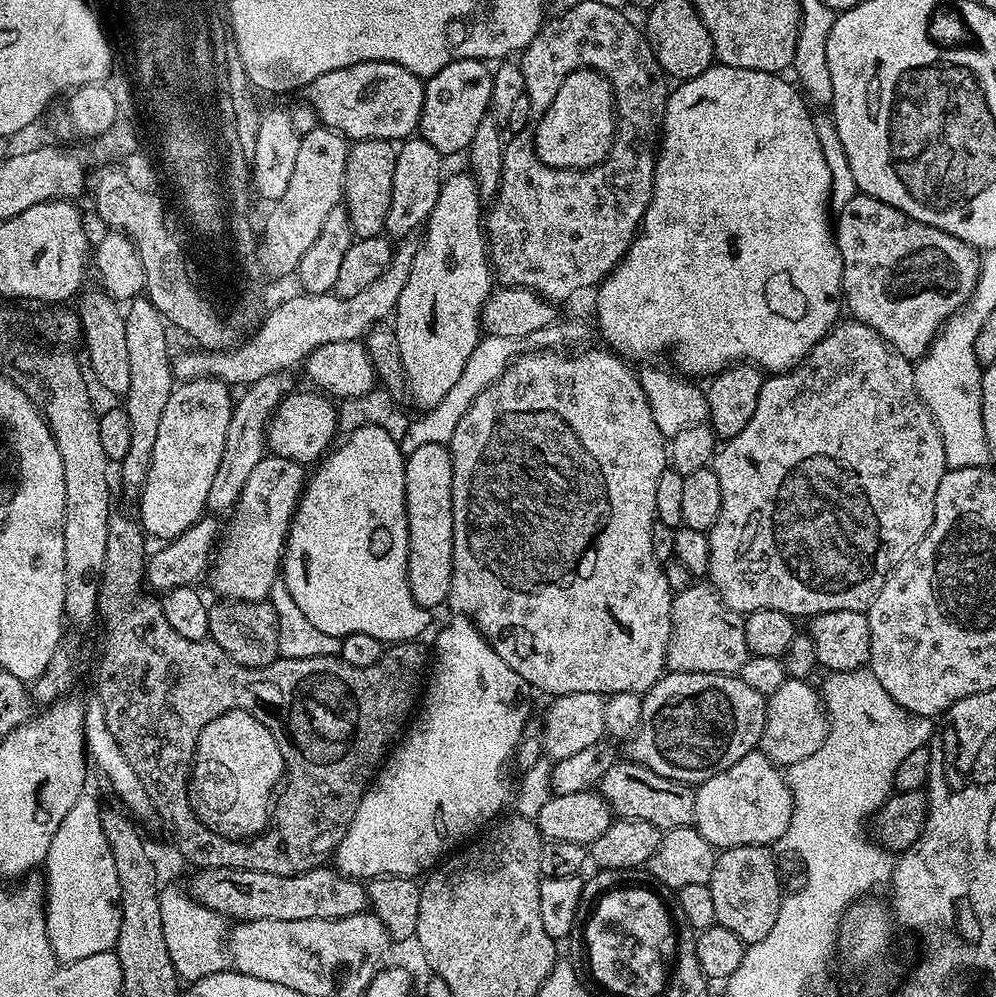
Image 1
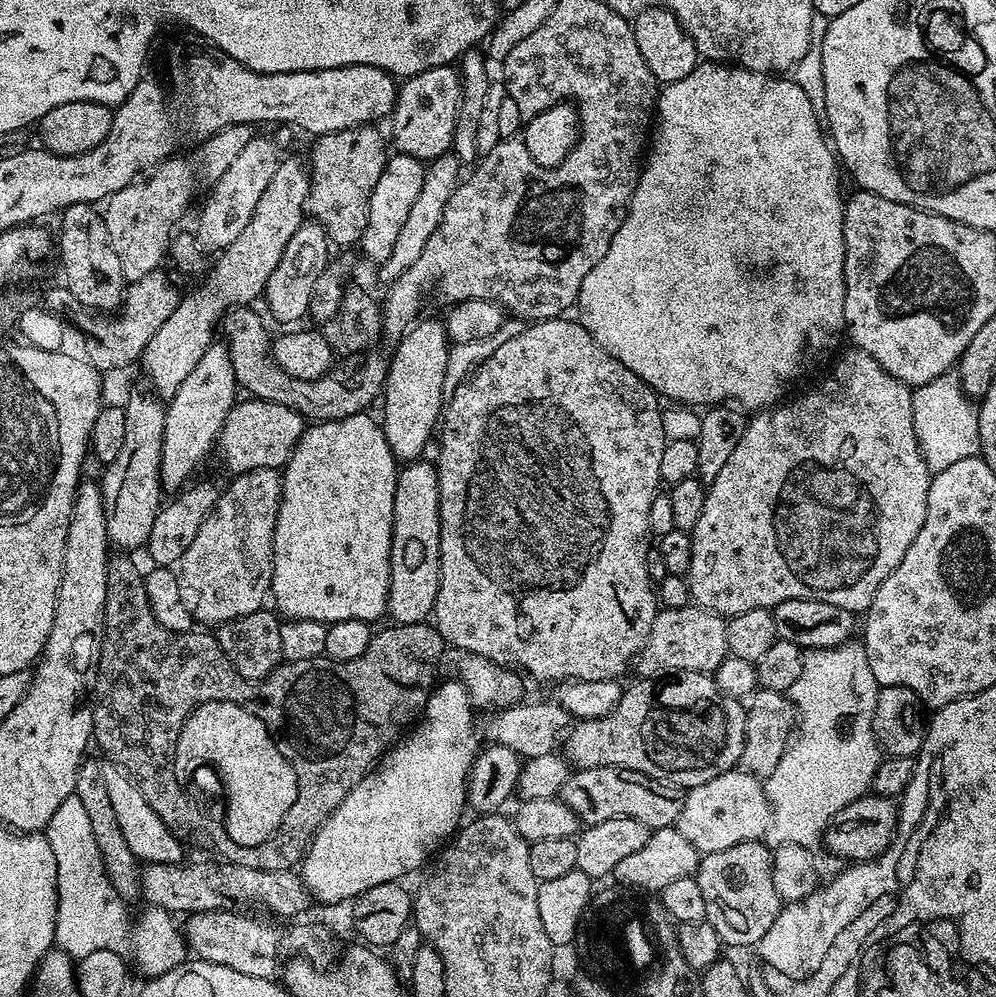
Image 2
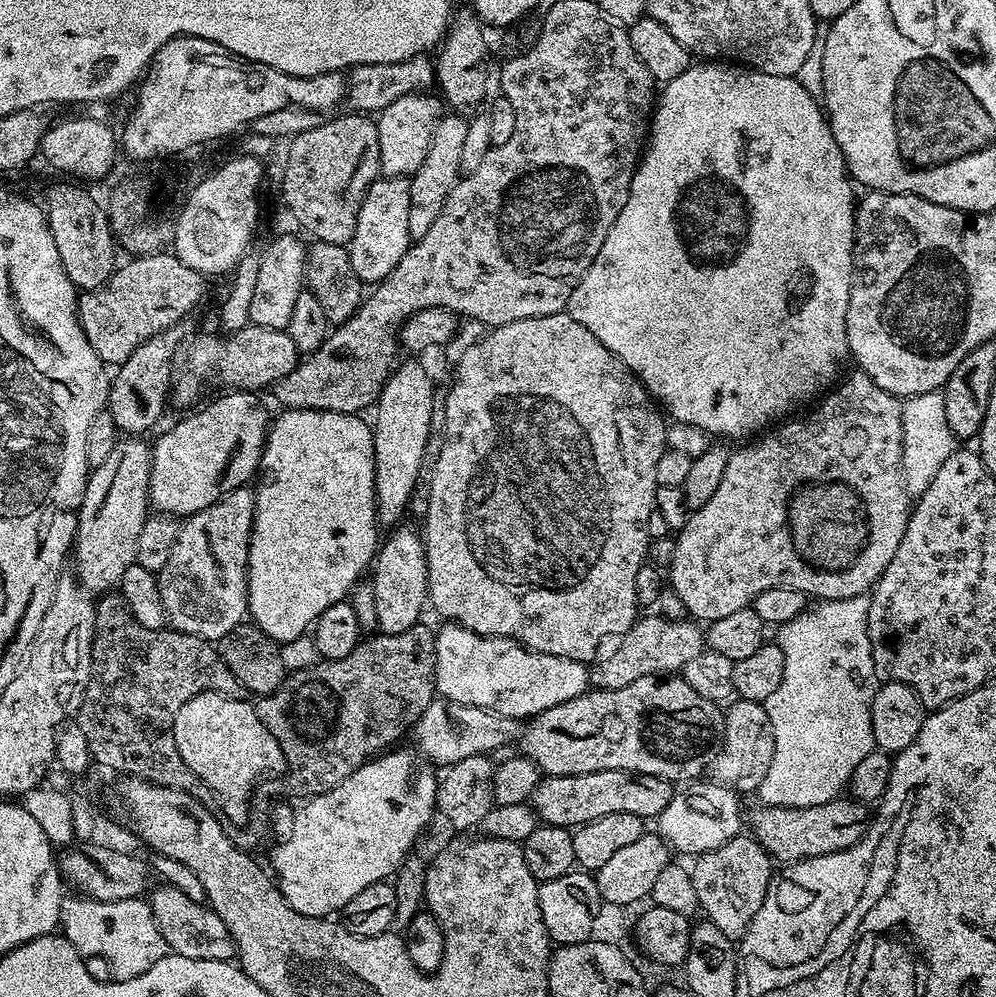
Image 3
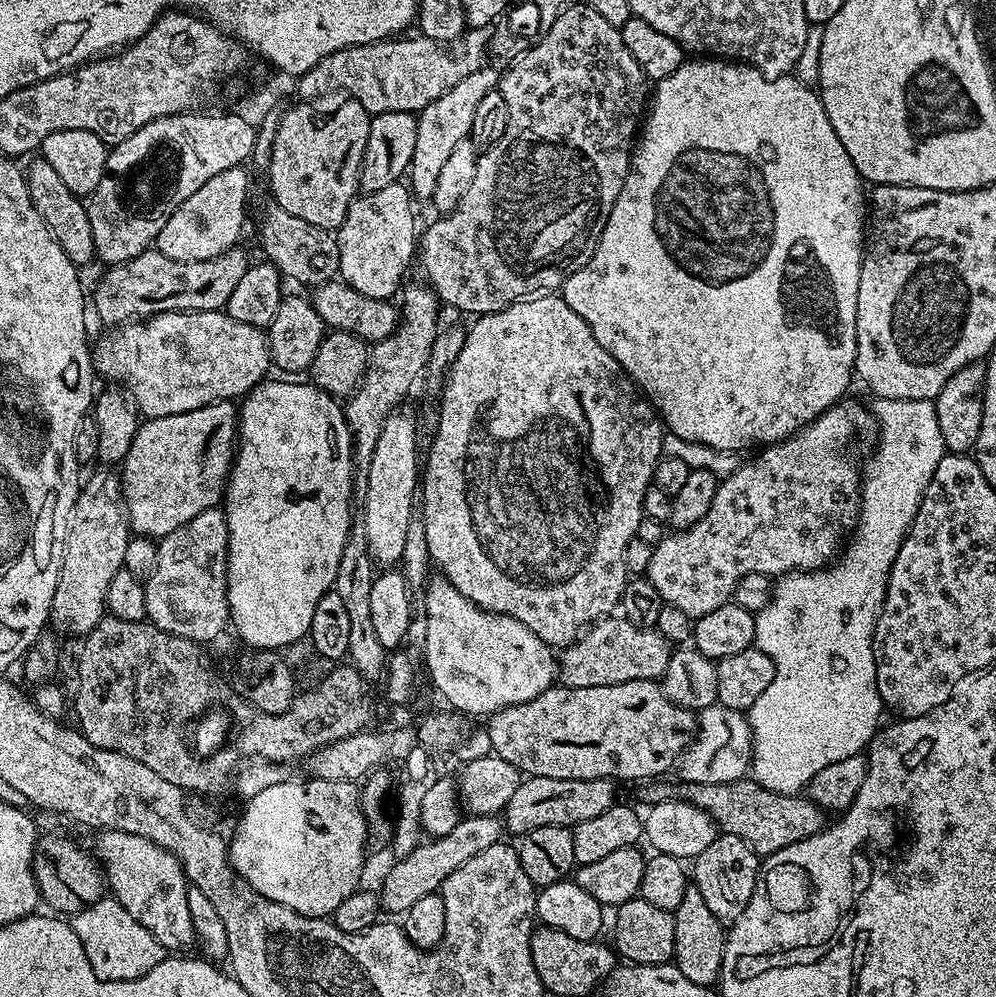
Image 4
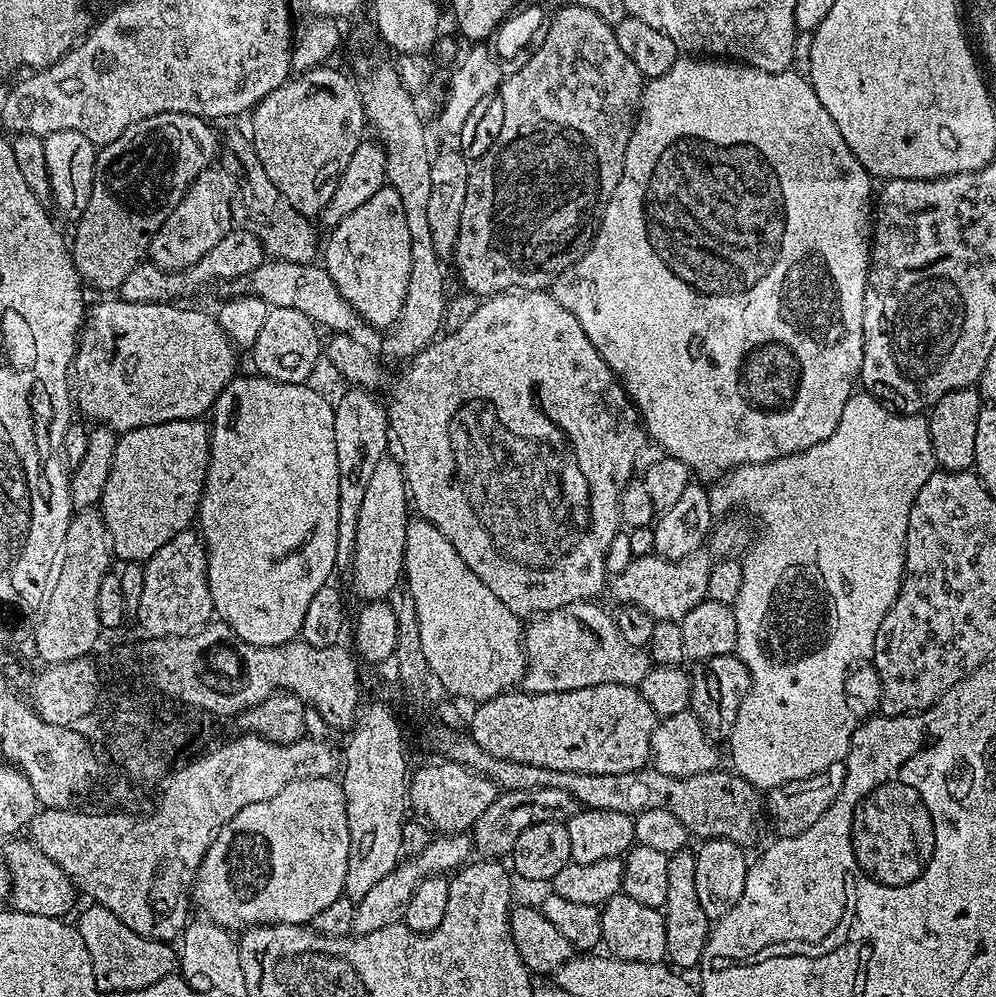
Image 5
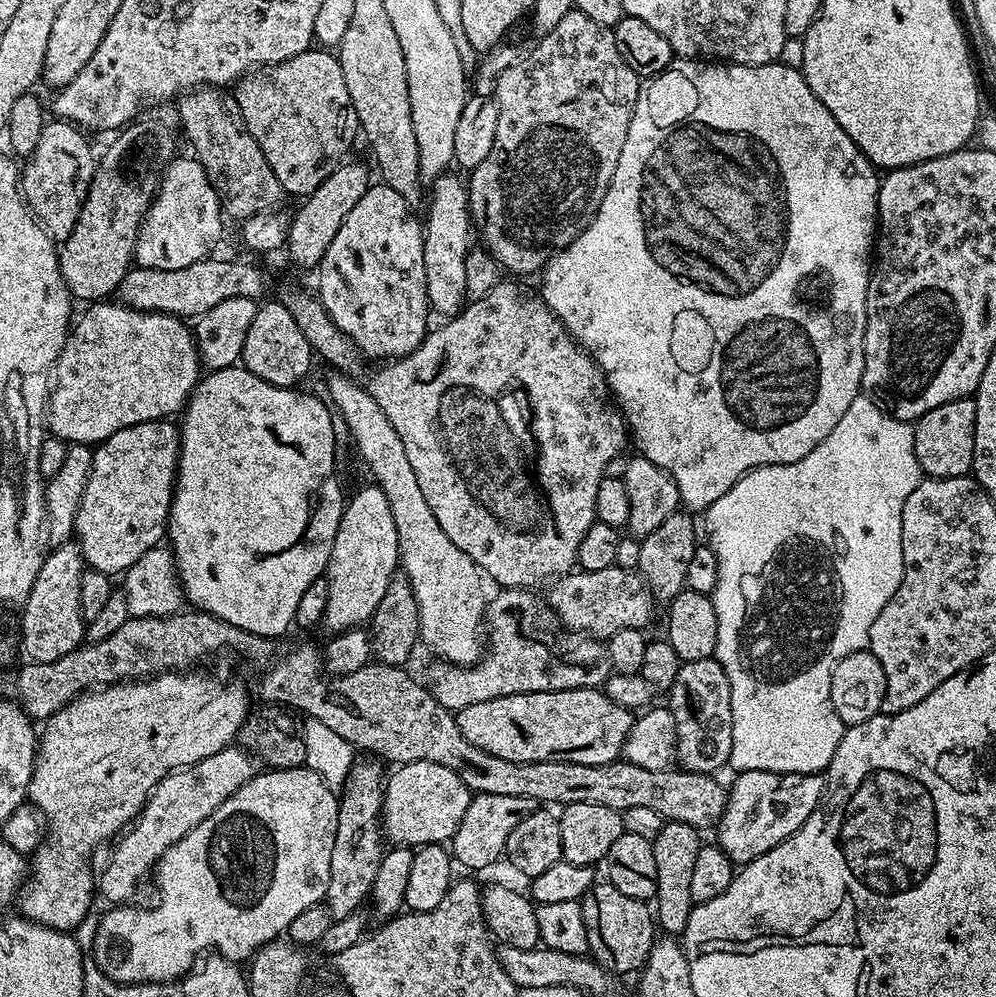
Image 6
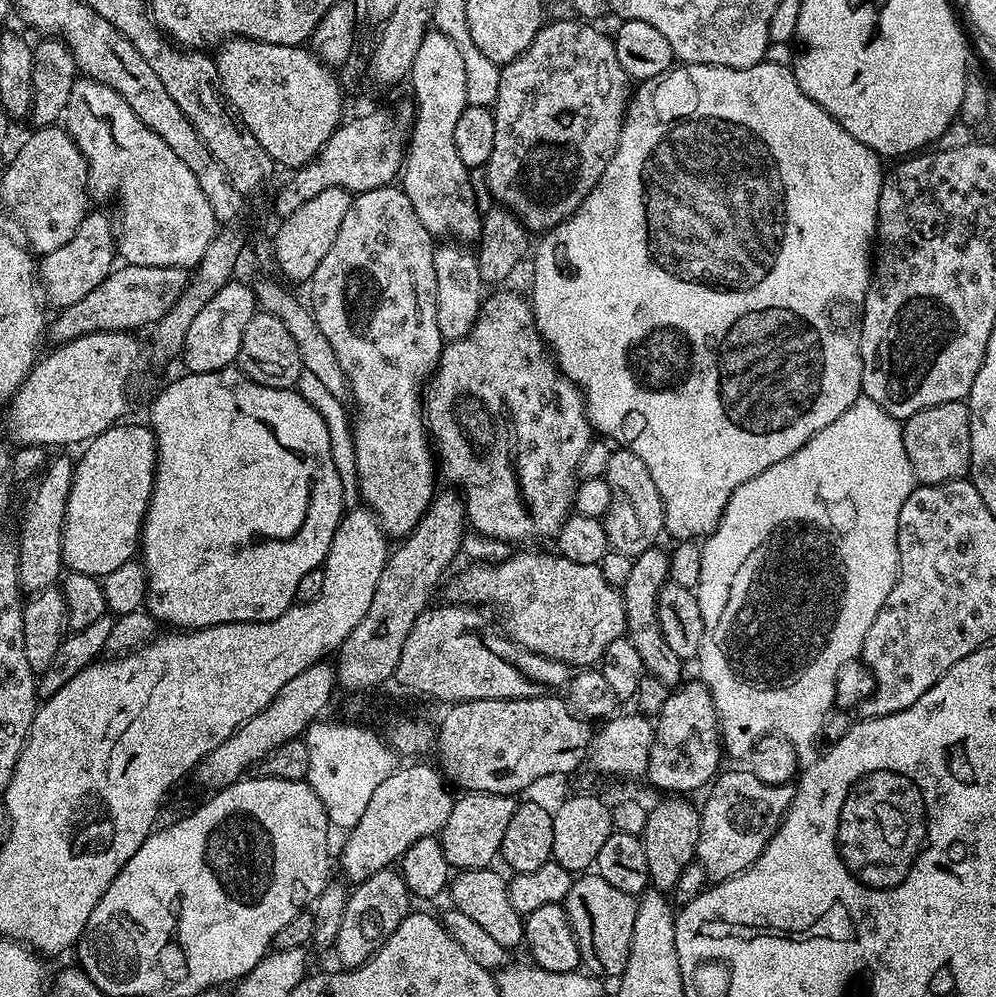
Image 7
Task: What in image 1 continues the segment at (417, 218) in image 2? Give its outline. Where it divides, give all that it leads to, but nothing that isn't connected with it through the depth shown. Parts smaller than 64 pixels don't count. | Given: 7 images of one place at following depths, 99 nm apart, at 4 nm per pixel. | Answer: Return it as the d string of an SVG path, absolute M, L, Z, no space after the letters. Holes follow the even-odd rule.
M401 239L395 245L392 261L382 278L374 278L374 282L370 282L362 294L292 296L263 317L259 327L247 337L248 344L241 343L227 352L195 350L177 357L175 355L170 362L173 377L180 382L197 380L198 377L214 377L230 386L247 386L258 382L258 378L266 378L275 372L283 373L288 370L284 368L294 367L299 360L300 363L307 361L309 354L315 348L326 346L326 342L360 340L373 324L387 321L395 313L398 294L402 294L402 286L406 286L406 278L410 278L410 266L414 262L417 247L415 239Z

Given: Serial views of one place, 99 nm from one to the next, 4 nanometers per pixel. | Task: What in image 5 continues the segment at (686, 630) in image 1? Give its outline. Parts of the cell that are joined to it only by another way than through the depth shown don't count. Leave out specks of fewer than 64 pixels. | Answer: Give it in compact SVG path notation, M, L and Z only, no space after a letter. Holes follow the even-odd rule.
M587 600L532 618L529 624L527 621L522 639L526 645L526 671L522 681L525 692L569 692L603 684L639 686L642 678L646 678L646 674L654 667L652 657L645 649L630 646L630 642L622 638L613 613L603 612L596 602Z

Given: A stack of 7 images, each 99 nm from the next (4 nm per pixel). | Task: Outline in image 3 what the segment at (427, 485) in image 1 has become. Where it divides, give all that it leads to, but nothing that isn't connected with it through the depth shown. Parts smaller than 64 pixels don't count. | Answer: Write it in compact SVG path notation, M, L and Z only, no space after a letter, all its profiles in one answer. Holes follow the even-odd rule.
M405 526L397 527L388 537L383 537L382 543L379 545L378 551L374 557L374 567L370 572L370 582L374 586L374 603L378 606L378 629L385 636L393 636L394 634L402 634L402 630L410 630L414 625L421 623L424 612L424 604L426 608L426 601L428 600L428 563L426 562L426 550L424 549L424 542L419 531L416 532L412 528L404 528Z

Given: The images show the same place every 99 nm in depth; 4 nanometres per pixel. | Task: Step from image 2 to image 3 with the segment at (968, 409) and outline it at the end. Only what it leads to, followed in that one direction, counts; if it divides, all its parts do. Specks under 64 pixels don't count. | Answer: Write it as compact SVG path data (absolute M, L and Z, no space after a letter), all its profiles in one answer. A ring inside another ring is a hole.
M937 390L907 397L902 404L902 467L904 482L912 494L925 492L934 482L934 474L942 470L942 462L957 451L956 435L950 430L950 422L946 422L946 402L943 391Z

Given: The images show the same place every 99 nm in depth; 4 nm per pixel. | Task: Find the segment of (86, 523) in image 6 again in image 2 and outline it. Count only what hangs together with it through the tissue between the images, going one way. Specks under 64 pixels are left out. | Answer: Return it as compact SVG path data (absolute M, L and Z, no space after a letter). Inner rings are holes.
M244 398L232 405L218 441L218 456L228 463L232 474L258 470L259 468L283 469L291 458L296 443L304 433L306 421L290 406L278 406L278 402L266 402Z

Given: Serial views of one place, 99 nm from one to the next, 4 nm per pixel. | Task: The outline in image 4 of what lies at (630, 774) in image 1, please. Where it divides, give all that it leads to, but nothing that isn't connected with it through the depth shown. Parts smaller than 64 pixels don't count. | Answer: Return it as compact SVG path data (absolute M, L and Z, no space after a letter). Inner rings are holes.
M541 776L521 779L518 790L514 790L510 802L504 807L504 827L516 838L523 838L530 830L538 830L538 826L572 828L586 822L586 818L602 814L602 810L610 810L610 806L618 800L616 788L611 780L567 780Z

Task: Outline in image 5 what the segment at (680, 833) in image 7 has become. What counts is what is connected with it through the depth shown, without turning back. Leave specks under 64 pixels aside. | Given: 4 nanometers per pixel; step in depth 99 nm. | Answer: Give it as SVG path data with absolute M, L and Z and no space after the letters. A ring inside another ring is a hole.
M692 850L674 852L668 857L670 875L666 877L666 902L662 911L666 922L666 960L676 970L695 969L699 965L710 931L710 917L702 910L702 902L698 902L698 886L694 882L695 861L696 853Z

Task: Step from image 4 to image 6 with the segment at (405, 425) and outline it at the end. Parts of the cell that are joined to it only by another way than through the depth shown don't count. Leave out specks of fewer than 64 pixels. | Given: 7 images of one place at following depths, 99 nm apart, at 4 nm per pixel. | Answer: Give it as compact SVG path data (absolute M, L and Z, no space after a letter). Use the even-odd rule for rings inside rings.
M374 482L369 483L369 488L360 488L353 496L351 493L350 499L345 503L342 518L338 522L338 534L334 538L326 573L330 598L326 600L323 627L328 627L329 633L335 634L367 625L374 610L378 610L378 602L386 598L386 586L390 586L390 582L397 575L399 564L398 530L394 526L394 514L390 514L390 502L386 502L386 494L382 494L378 485Z

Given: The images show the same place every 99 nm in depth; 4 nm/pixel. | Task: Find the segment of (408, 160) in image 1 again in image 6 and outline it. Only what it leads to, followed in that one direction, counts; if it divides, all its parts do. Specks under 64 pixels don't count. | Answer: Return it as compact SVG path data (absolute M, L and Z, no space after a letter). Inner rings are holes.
M382 182L373 183L366 190L366 194L358 198L354 210L346 214L342 226L338 226L338 234L334 234L334 242L330 242L330 250L326 250L322 262L318 265L318 273L320 272L318 299L322 302L322 306L328 311L330 318L334 318L334 326L338 326L338 330L345 332L354 342L354 346L360 349L361 356L365 358L373 356L376 362L387 362L410 354L423 342L430 331L430 323L428 324L430 305L426 294L426 266L424 265L424 229L421 217L419 215L416 217L416 215L417 213L406 202L406 198L402 198L402 194L390 190L390 186Z

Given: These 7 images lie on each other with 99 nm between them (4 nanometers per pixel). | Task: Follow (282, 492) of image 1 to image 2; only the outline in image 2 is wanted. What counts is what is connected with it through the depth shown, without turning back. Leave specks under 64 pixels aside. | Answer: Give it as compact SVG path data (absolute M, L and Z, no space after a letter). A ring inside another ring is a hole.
M259 468L241 472L233 480L236 481L229 488L225 487L221 491L218 502L206 522L198 526L194 542L186 546L186 554L182 554L178 565L183 601L186 602L186 608L190 610L193 621L200 626L219 626L227 620L254 614L265 607L272 591L272 539L280 509L281 473L275 468Z

